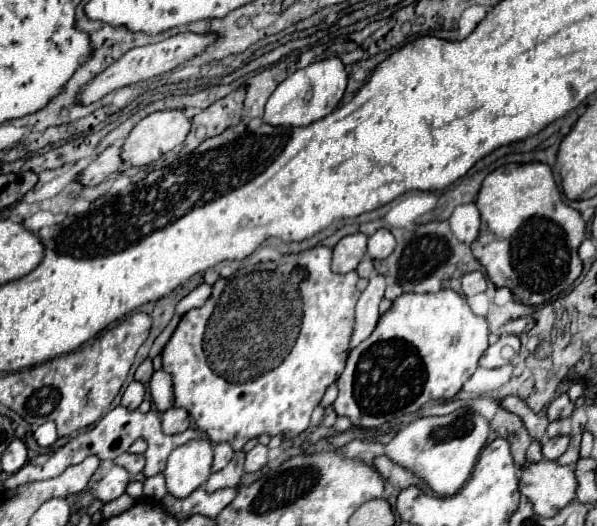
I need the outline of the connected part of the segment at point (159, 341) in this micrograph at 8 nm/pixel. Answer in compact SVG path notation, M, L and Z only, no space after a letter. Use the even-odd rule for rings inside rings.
M175 314L173 316L173 320L167 324L167 328L155 338L155 342L153 342L153 348L151 348L151 354L149 354L149 358L155 358L155 356L159 356L161 354L161 350L165 348L165 344L169 342L169 338L171 338L171 334L175 332L175 328L177 328L177 324L179 324L179 320L181 320L181 316L179 314Z

